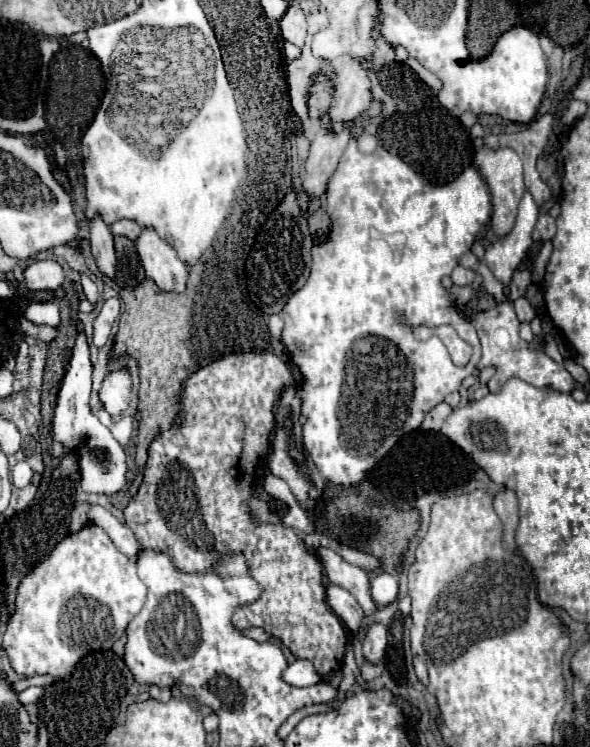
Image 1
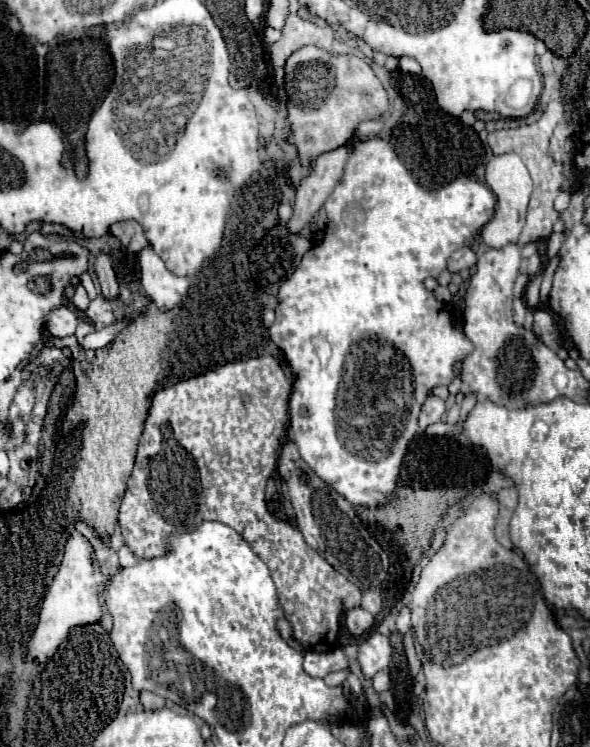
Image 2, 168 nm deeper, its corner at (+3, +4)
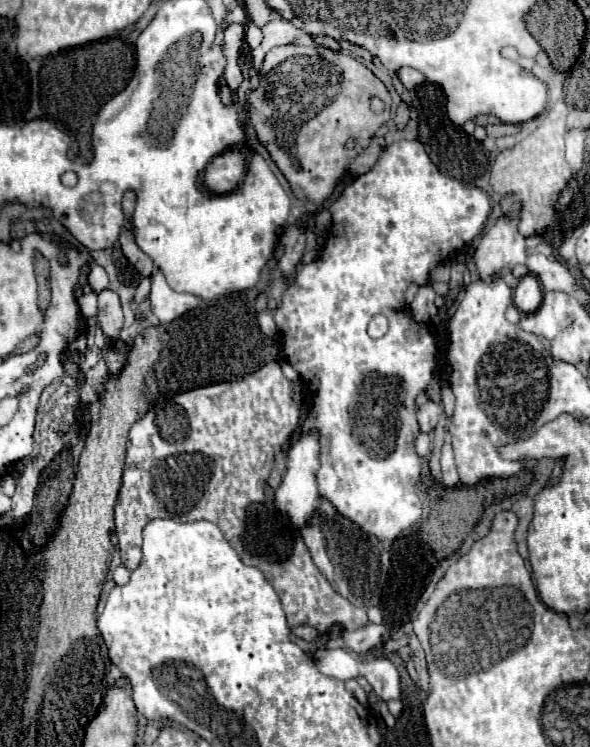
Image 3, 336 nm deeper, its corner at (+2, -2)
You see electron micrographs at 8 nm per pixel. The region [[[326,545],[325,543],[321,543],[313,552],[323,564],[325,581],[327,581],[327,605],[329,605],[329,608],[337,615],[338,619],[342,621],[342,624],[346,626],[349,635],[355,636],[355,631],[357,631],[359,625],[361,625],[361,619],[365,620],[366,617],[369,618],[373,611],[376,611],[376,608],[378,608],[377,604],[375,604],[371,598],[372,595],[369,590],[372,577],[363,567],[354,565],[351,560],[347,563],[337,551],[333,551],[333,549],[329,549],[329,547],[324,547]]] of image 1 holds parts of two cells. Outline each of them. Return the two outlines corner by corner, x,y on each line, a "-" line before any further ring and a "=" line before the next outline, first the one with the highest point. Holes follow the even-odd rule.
321,543
313,550
323,564
325,581
335,583
352,593
361,605
365,617
369,618
378,608
369,590
372,578
370,573
363,567
354,565
351,560
347,563
337,551
324,547
326,545
=
326,583
326,601
329,608
337,615
342,624
346,626
349,635
355,636
355,631
361,625
361,619
366,619
363,609
355,596
347,589
335,583

